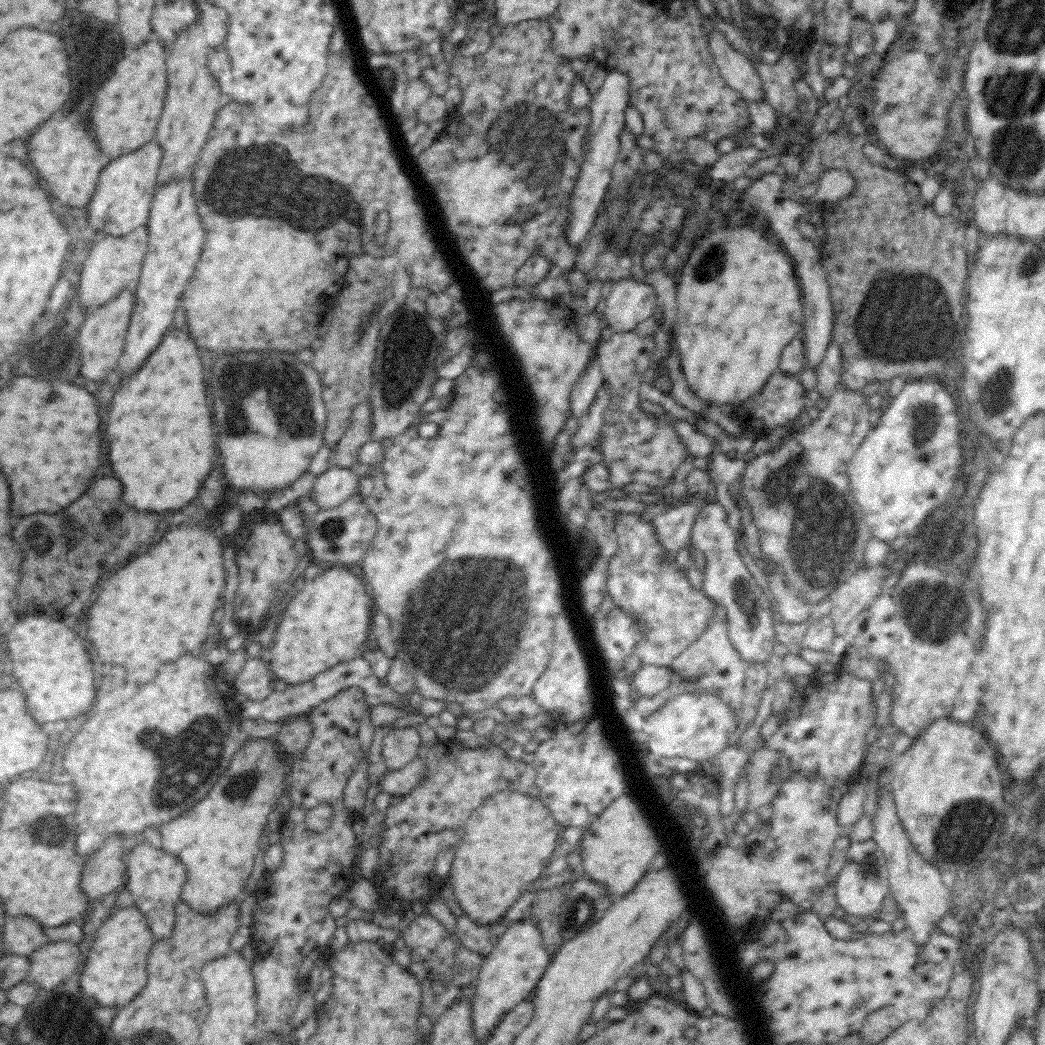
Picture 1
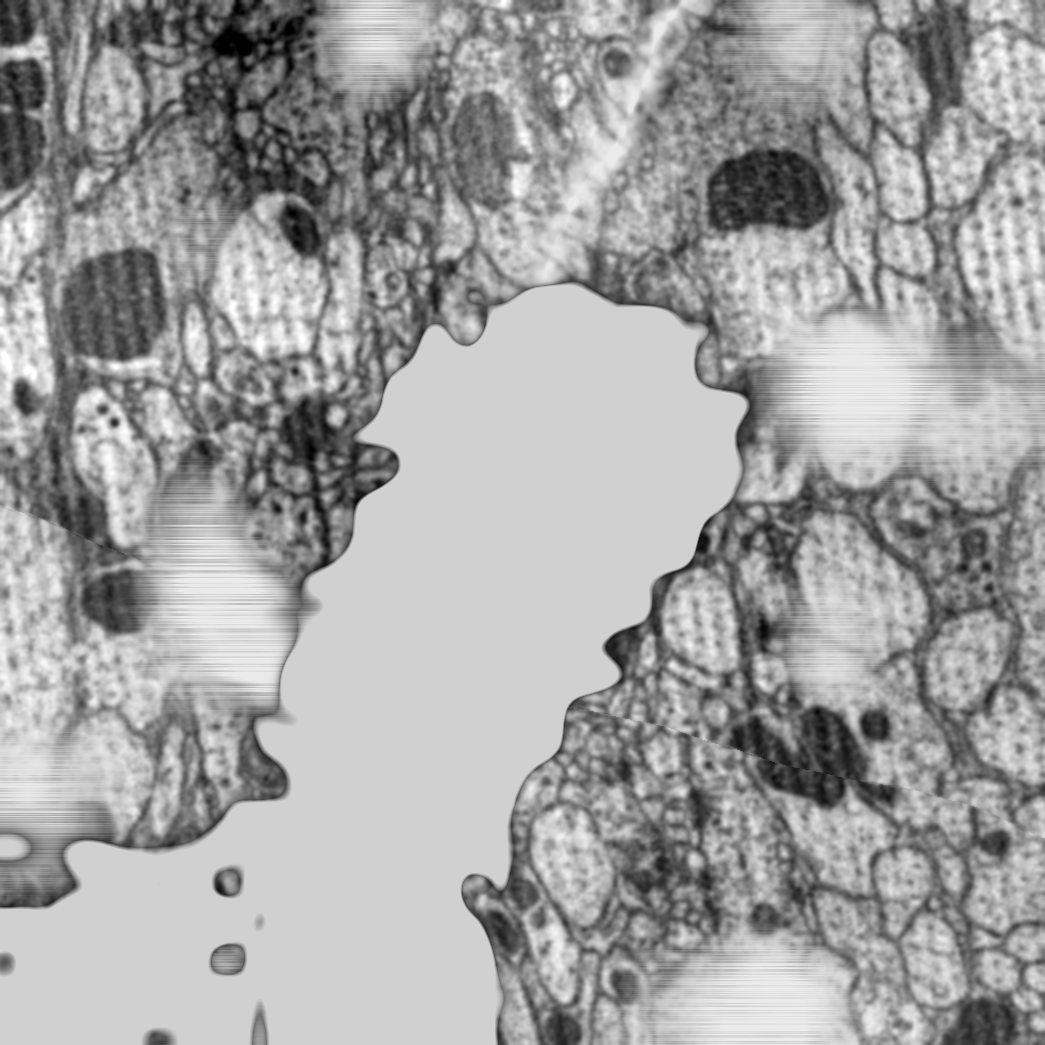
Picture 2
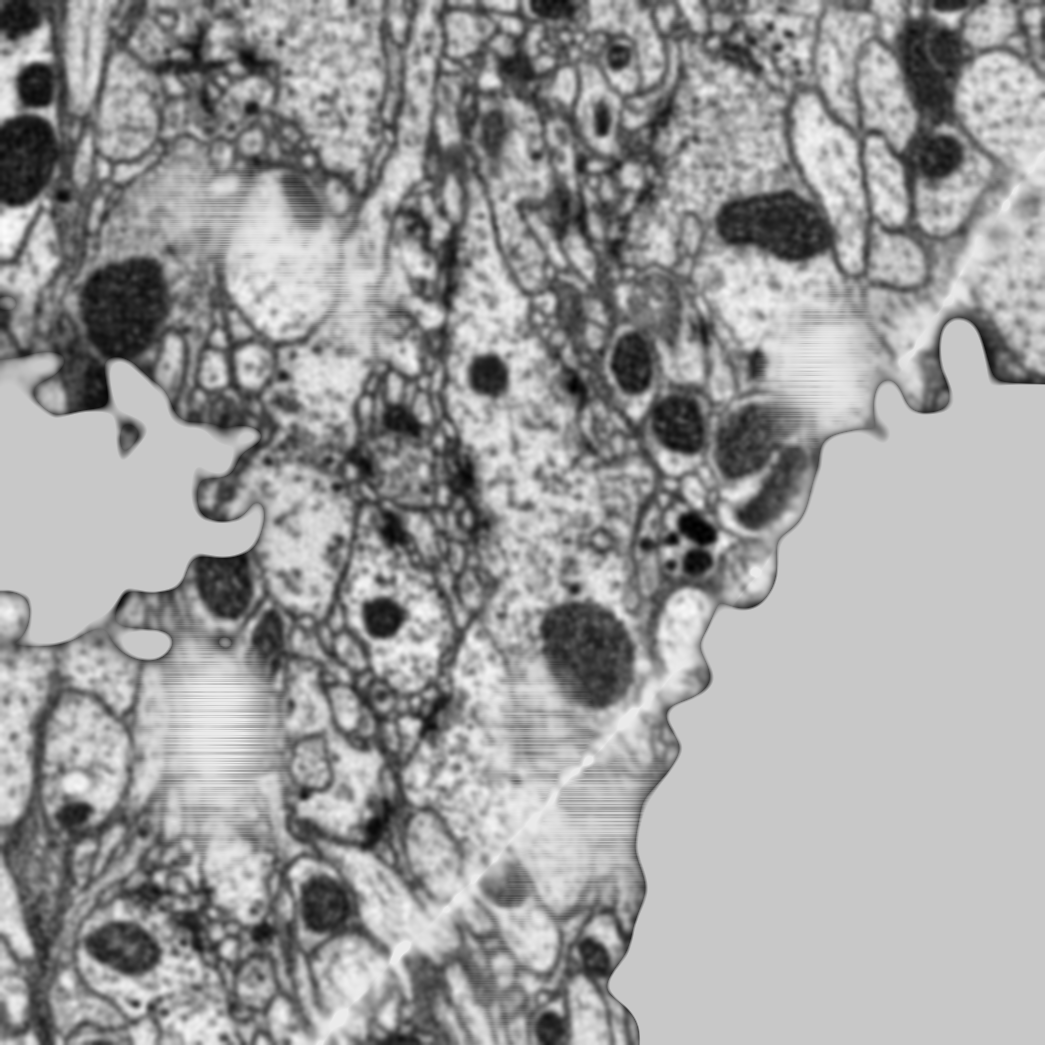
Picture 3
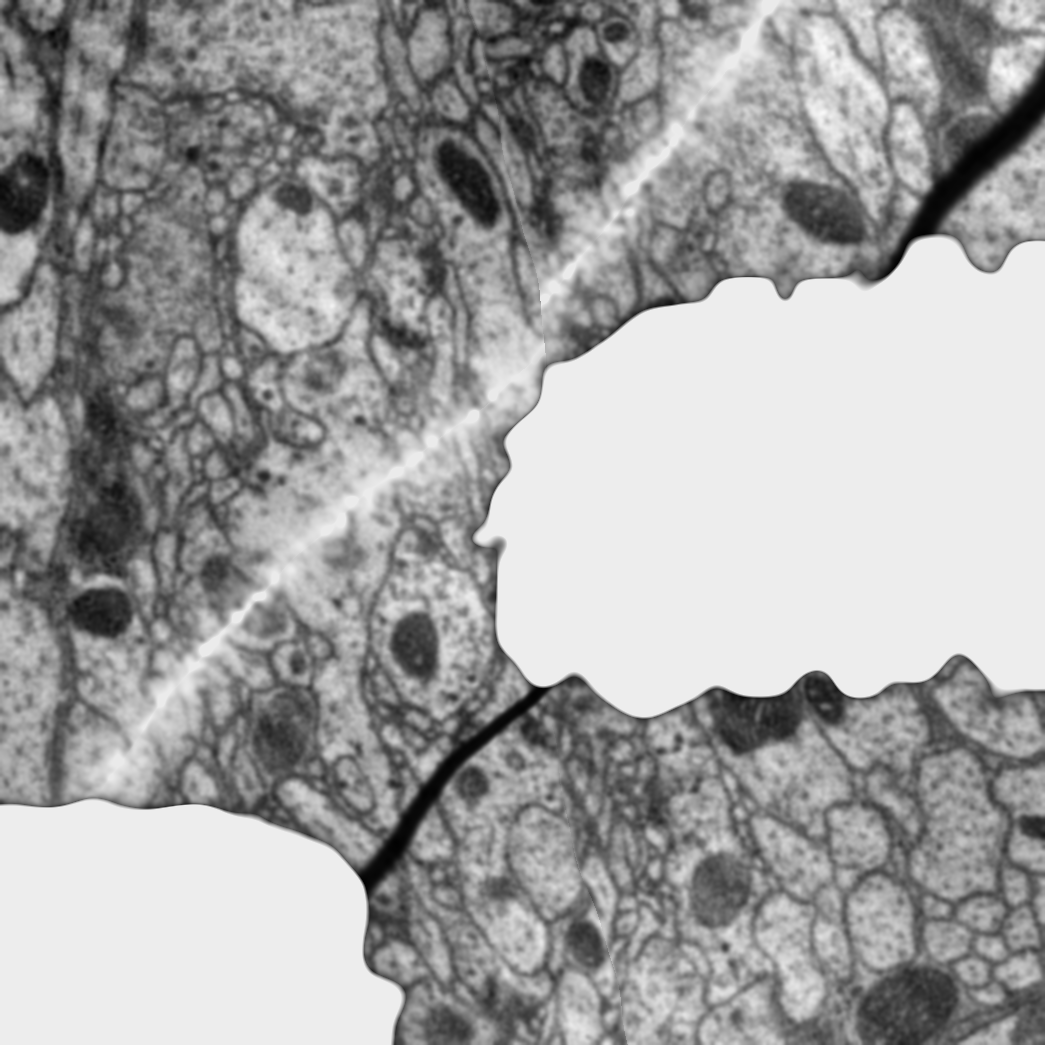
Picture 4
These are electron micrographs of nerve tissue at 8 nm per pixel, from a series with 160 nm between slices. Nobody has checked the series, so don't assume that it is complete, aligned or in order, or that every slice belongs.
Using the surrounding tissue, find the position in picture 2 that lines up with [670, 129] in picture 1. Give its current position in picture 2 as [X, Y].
[349, 118]

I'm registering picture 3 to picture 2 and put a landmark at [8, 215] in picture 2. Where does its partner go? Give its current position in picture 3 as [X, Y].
[23, 217]

